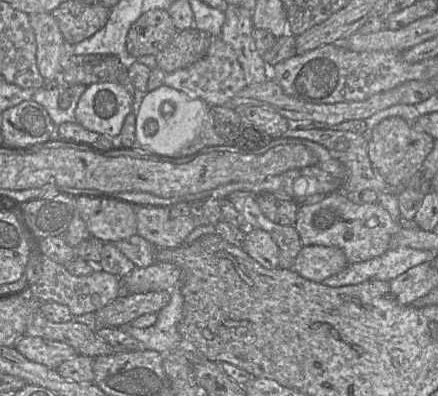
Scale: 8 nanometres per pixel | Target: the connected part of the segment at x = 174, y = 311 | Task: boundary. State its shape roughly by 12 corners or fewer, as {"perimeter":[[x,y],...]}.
{"perimeter":[[180,284],[152,326],[119,328],[146,350],[184,347],[178,332],[184,303]]}

